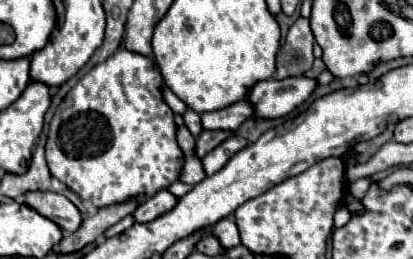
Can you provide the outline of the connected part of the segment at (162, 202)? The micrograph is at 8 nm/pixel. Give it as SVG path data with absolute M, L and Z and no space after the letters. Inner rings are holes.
M161 190L155 196L141 202L133 212L133 216L137 222L151 222L157 216L163 216L165 212L169 212L175 204L177 204L177 198L169 190Z

